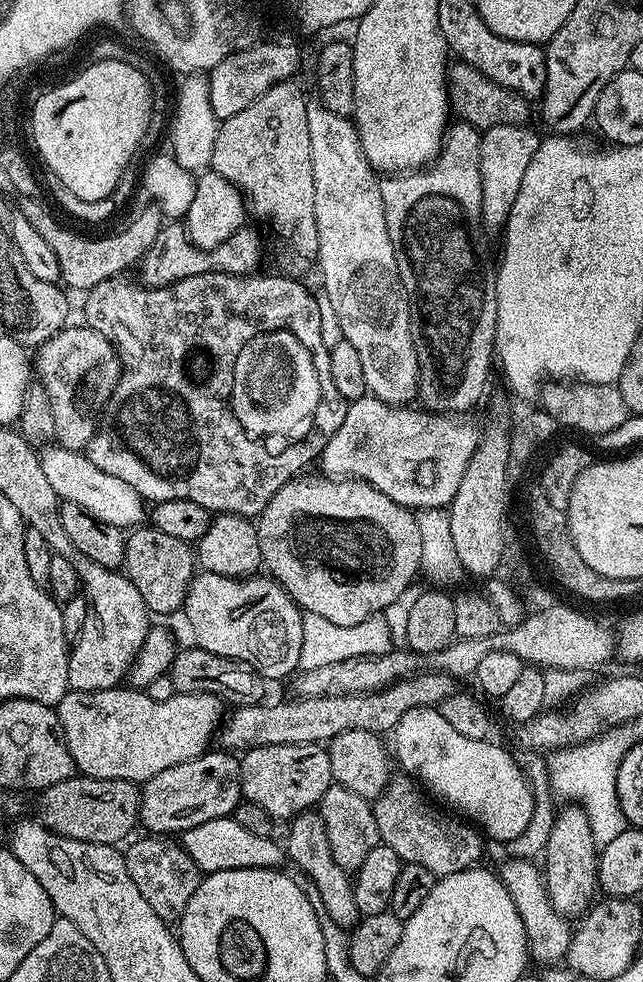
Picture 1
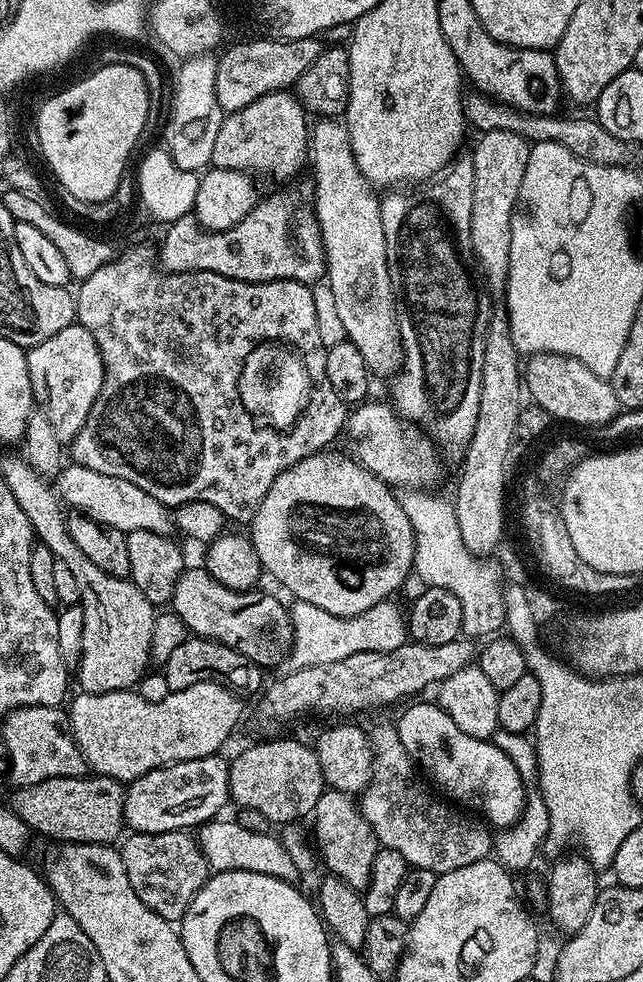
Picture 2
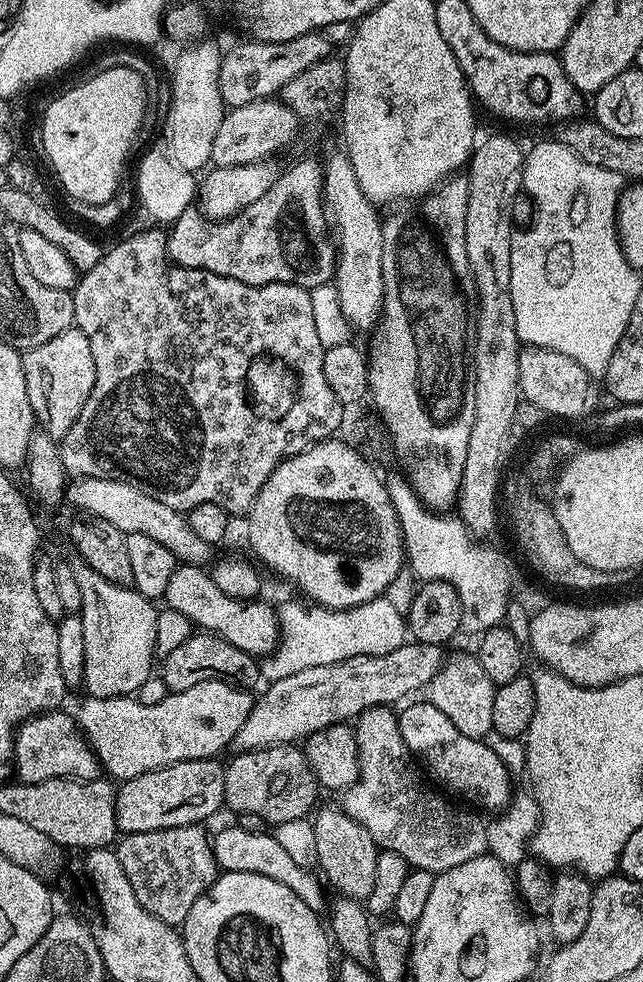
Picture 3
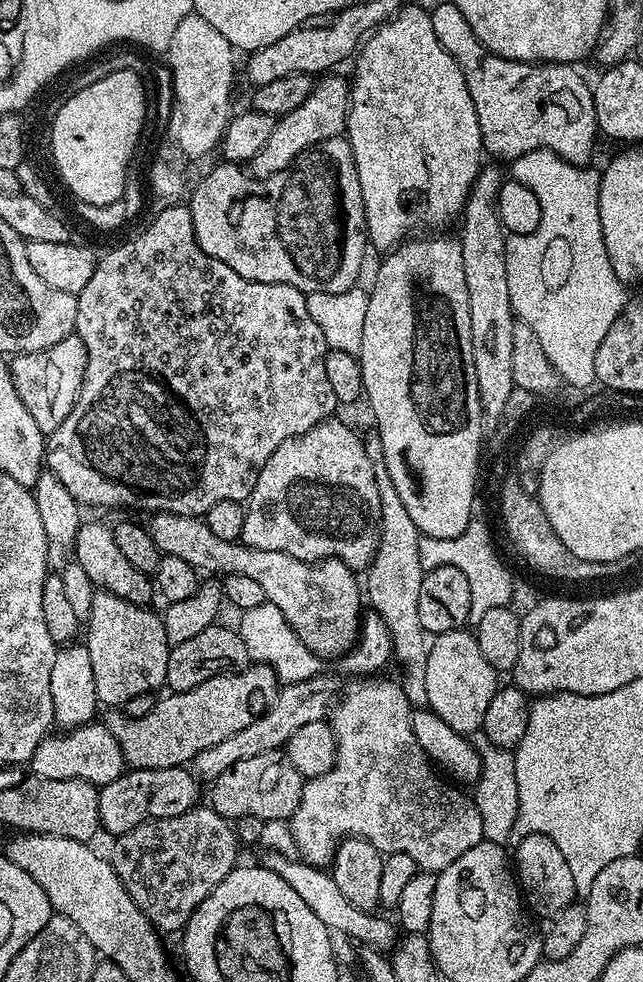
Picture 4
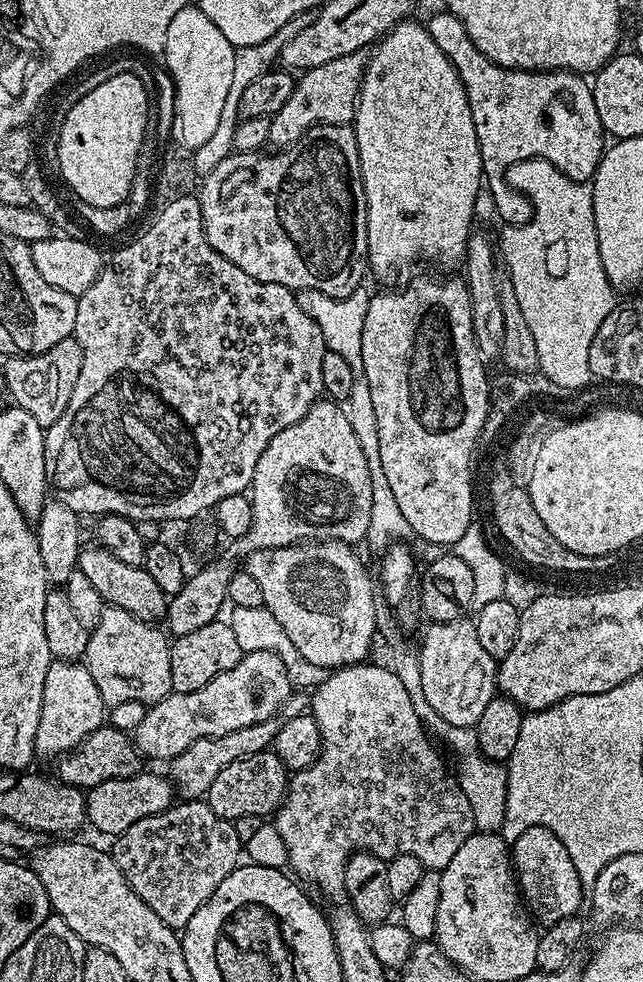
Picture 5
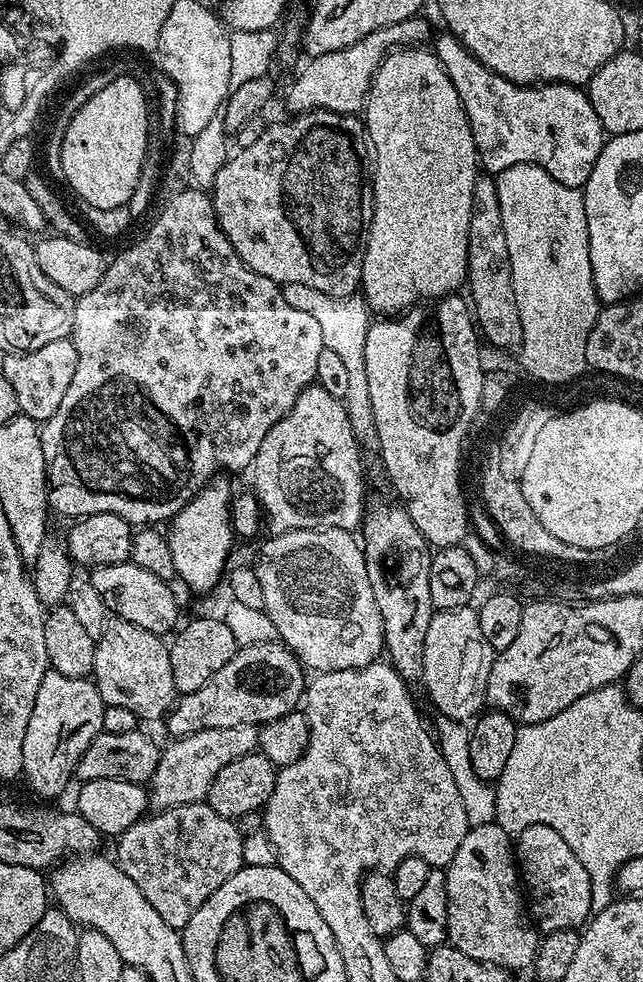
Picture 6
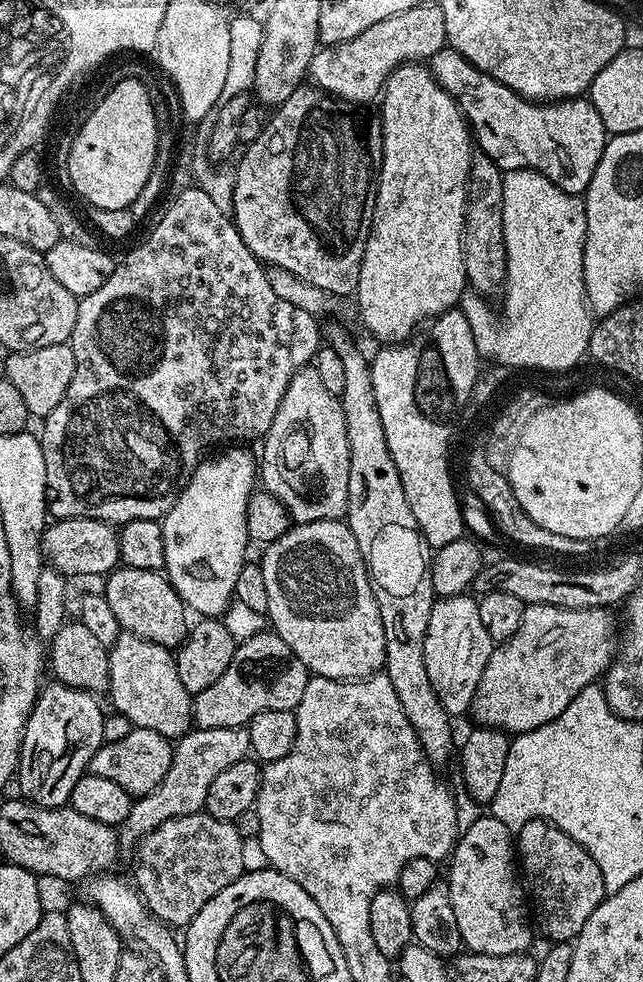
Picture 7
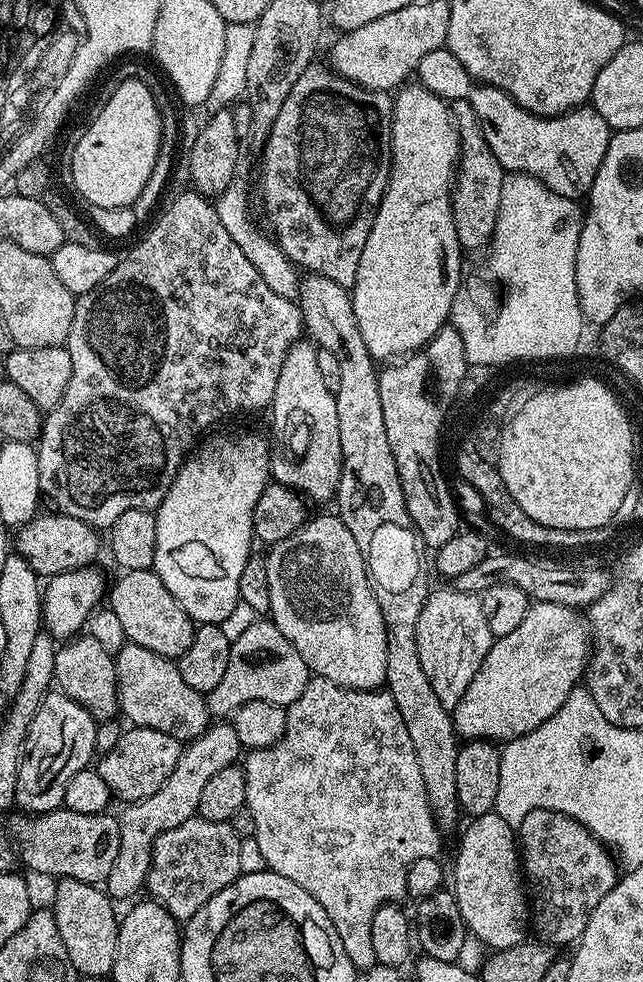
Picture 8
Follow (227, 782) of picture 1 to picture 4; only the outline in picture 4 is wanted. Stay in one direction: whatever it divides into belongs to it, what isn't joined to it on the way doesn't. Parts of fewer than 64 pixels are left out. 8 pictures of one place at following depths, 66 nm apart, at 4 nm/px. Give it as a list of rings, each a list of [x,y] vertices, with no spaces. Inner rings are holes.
[[[184,766],[178,768],[132,768],[125,771],[123,776],[114,778],[114,782],[100,788],[100,797],[98,798],[100,827],[105,833],[109,832],[109,837],[115,838],[121,836],[123,832],[134,830],[134,826],[144,824],[147,820],[161,820],[162,818],[174,818],[178,814],[186,814],[201,803],[200,787],[202,787],[201,781]]]

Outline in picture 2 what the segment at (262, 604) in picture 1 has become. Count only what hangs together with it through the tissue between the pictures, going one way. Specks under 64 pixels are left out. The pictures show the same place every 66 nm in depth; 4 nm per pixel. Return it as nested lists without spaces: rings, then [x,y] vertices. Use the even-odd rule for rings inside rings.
[[[185,567],[170,601],[171,611],[188,627],[192,636],[203,636],[246,654],[256,664],[267,666],[285,659],[292,646],[292,617],[272,596],[261,590],[235,592],[215,580],[207,568]]]

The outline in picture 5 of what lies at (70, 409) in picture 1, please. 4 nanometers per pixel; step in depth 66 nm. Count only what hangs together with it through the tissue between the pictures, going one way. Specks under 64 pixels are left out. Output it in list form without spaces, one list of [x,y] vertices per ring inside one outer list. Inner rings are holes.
[[[69,338],[37,356],[7,357],[3,361],[2,379],[8,387],[11,403],[17,408],[26,410],[27,414],[47,430],[54,422],[58,422],[62,410],[66,410],[70,402],[74,382],[78,382],[78,374],[82,370],[83,353],[79,342],[75,338]]]

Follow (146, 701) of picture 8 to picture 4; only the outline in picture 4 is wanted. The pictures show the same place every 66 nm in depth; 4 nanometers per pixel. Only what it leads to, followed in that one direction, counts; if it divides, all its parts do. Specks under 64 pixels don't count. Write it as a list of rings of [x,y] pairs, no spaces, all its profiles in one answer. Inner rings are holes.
[[[97,590],[94,594],[94,606],[86,621],[86,643],[90,650],[90,666],[94,666],[94,690],[96,699],[101,705],[122,706],[132,698],[147,692],[155,693],[158,688],[165,687],[166,662],[170,647],[166,638],[164,621],[159,615],[152,613],[151,607],[126,602],[114,594]]]

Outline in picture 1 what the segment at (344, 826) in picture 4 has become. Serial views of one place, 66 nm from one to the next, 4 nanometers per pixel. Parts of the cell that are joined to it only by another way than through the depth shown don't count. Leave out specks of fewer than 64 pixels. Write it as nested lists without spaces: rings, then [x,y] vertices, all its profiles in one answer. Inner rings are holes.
[[[403,779],[389,780],[387,788],[372,804],[381,841],[389,844],[404,864],[426,866],[426,870],[430,870],[437,878],[479,865],[485,837],[471,823],[441,810],[435,803],[427,804],[424,801],[425,793],[411,779]]]

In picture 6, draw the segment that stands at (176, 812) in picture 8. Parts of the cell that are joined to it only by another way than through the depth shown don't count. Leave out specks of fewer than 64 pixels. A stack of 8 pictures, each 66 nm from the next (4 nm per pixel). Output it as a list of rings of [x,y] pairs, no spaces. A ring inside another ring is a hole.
[[[255,724],[242,726],[226,726],[222,730],[198,730],[189,736],[181,736],[171,741],[169,748],[165,747],[160,754],[158,770],[152,775],[150,781],[150,804],[153,809],[177,808],[179,804],[199,804],[207,797],[214,778],[218,778],[218,770],[222,766],[230,766],[247,752],[253,751],[259,742],[260,728]]]

